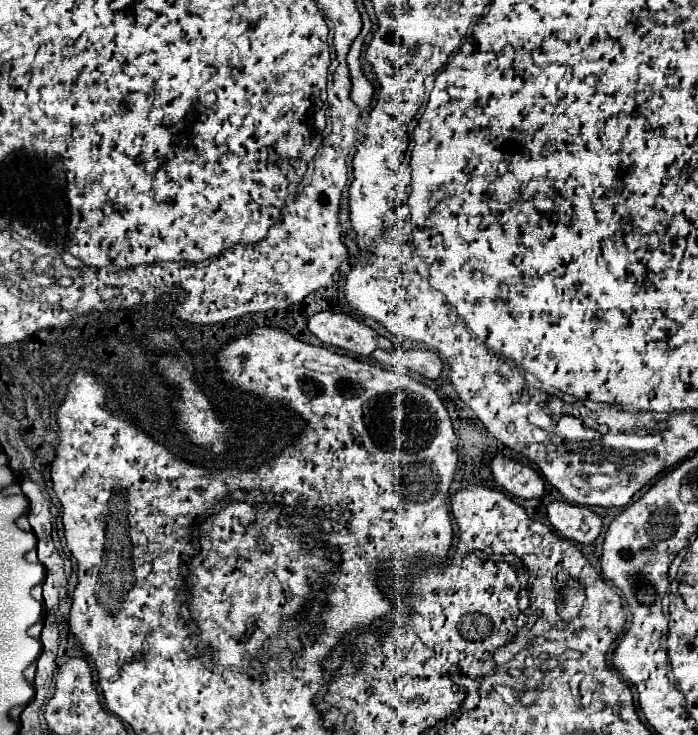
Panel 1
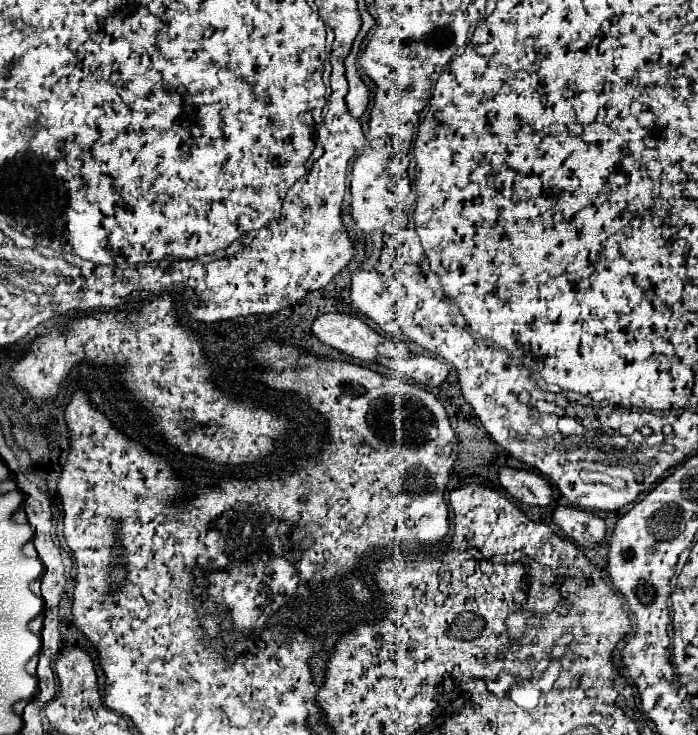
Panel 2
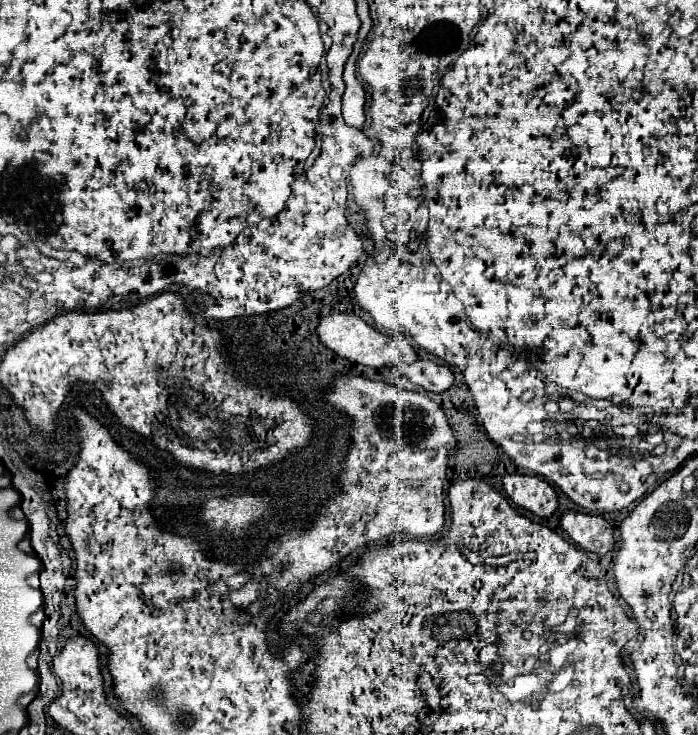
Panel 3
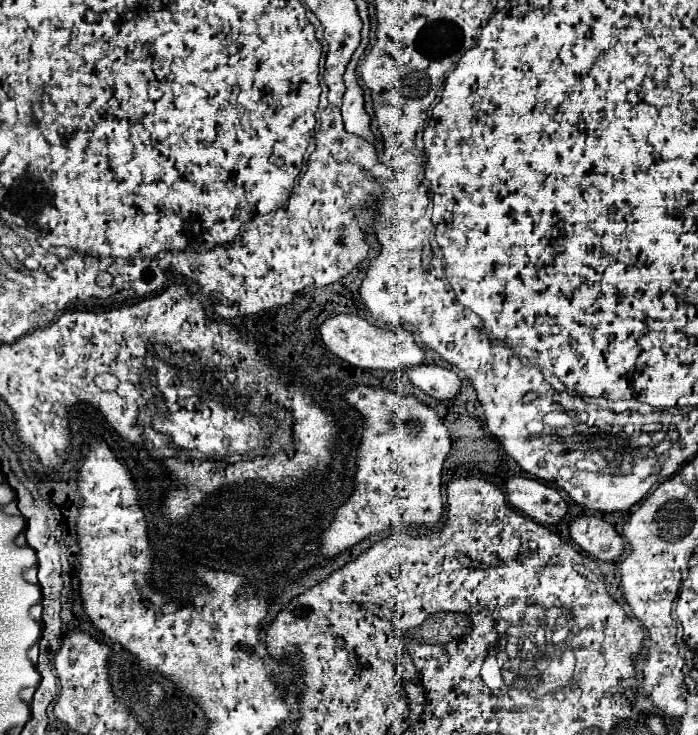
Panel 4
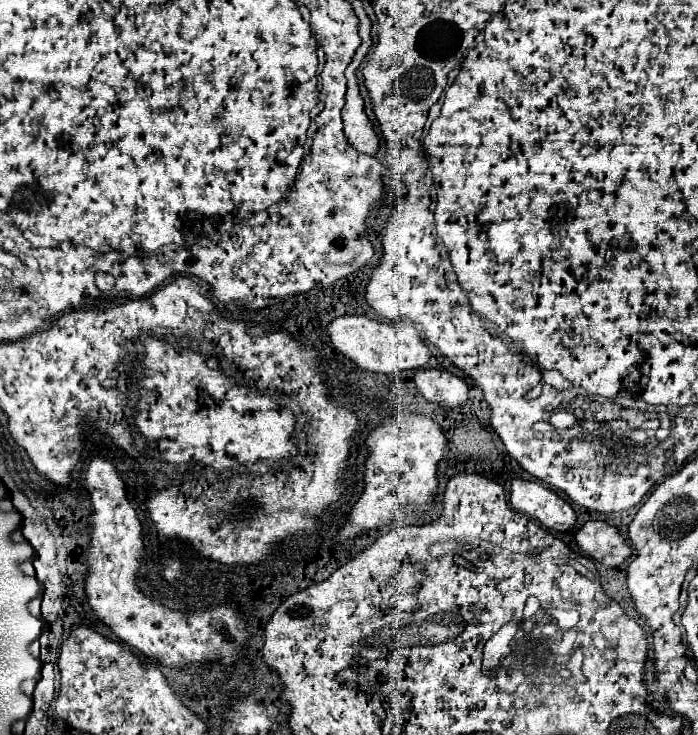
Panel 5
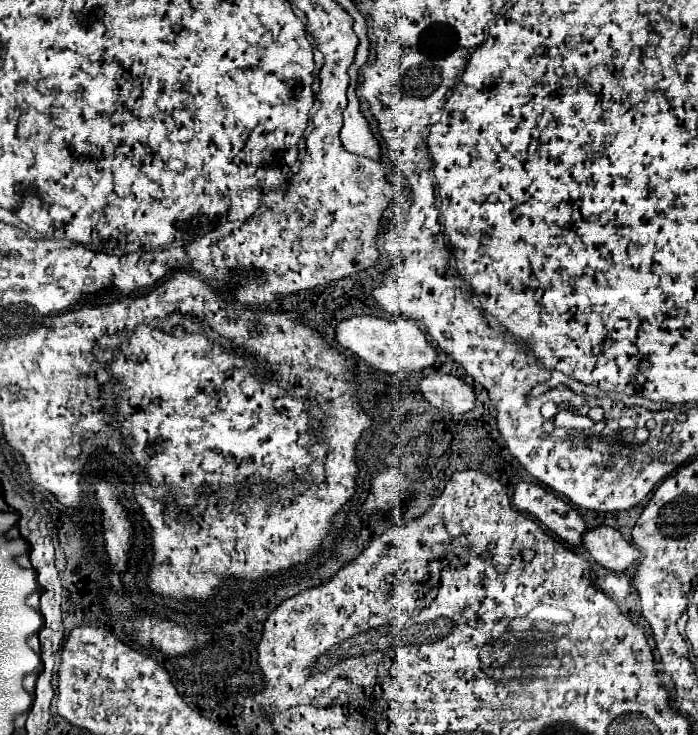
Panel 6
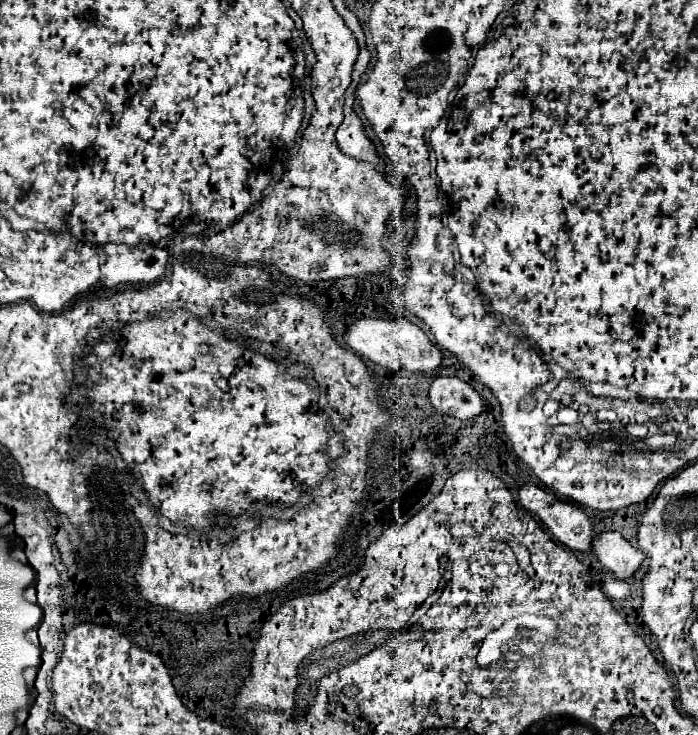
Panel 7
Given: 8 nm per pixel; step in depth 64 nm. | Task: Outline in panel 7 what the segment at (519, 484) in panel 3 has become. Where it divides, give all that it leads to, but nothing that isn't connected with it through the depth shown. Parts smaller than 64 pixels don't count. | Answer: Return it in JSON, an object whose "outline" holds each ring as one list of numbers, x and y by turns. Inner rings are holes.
{"outline":[[524,484,518,492,518,504,536,514,550,532,570,550,588,552,592,540,592,524,588,516,572,502,560,500,540,486]]}

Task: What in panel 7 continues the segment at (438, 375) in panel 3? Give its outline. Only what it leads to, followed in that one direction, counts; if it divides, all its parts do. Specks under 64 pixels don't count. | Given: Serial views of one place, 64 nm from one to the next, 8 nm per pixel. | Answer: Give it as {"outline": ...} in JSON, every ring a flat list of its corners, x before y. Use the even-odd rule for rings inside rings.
{"outline":[[438,376,430,384,428,398,436,410,454,418,472,418,484,410,484,400,478,392,458,378]]}

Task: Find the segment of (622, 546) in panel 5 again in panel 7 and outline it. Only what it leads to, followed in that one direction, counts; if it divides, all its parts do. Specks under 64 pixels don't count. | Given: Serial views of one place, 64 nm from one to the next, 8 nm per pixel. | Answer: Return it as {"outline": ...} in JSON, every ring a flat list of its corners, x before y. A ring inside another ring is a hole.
{"outline":[[602,532,592,538,592,554,600,560,600,564,616,574,616,578,630,578,642,564,644,554,630,546,620,532]]}

